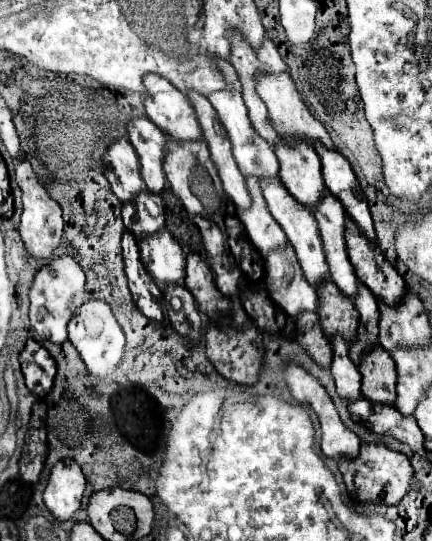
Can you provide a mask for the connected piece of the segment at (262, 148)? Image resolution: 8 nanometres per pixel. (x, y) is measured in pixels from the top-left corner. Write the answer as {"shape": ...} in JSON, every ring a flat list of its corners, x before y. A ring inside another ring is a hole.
{"shape":[[219,62,219,68,221,72,225,74,227,78,227,88,221,90,221,92,213,92,209,96,209,102,213,104,213,108,217,110,217,116,221,120,221,124,225,126,229,138,231,138,231,146,233,146,233,156,239,164,239,170,245,174,245,176,255,176,259,180,267,180,267,178,277,178,279,176,279,160,275,156,275,152,271,150,271,146,253,130,251,122,249,122,249,116,247,116,247,108,245,108,245,102,243,102,243,96,241,96,241,84,237,80,237,74,235,74,235,68,227,62]]}

